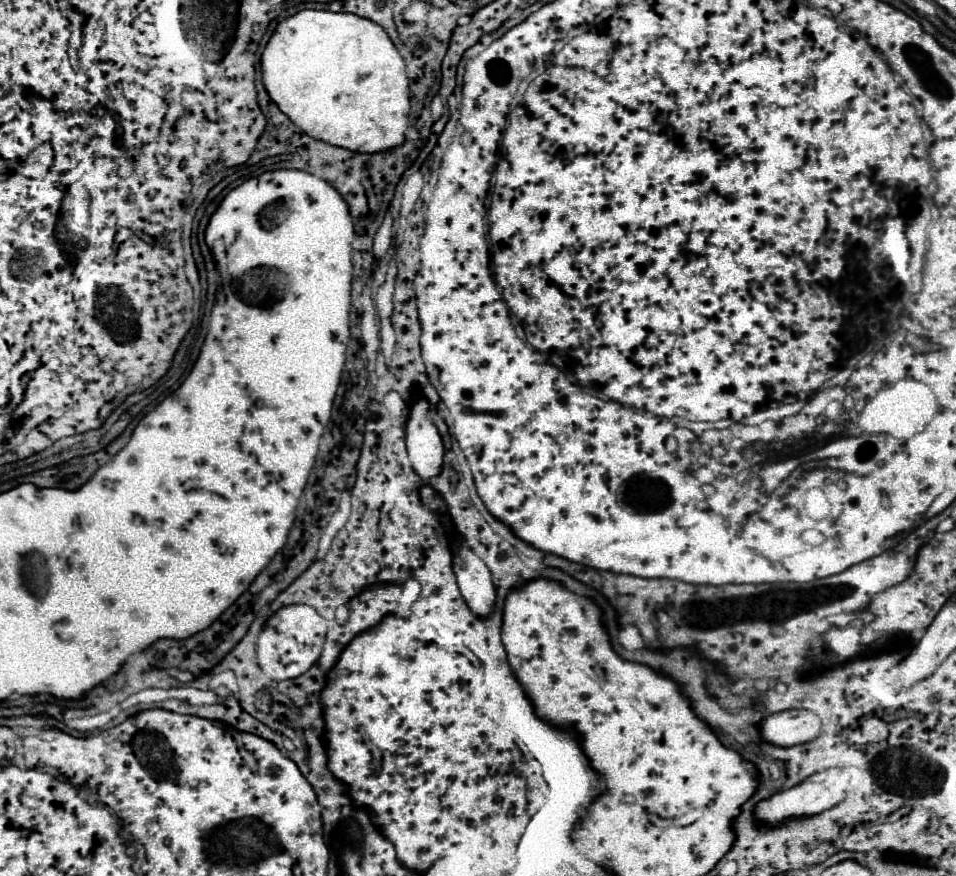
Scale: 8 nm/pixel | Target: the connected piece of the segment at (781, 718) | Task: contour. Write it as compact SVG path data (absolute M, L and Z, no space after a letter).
M785 710L771 714L759 724L763 740L777 746L811 742L821 732L821 718L809 710Z

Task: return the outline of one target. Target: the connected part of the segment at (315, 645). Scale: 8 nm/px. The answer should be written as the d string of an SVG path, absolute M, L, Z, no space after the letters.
M291 604L275 612L257 638L257 660L271 680L289 680L305 674L321 656L327 634L327 620L307 604Z

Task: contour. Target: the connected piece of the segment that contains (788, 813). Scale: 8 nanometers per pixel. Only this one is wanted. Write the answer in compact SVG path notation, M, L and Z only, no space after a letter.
M829 768L829 770L823 770L823 772L817 772L817 774L809 776L807 780L799 782L791 790L777 792L769 800L759 802L757 808L755 808L755 816L761 822L773 824L773 826L781 824L785 818L791 818L791 816L813 816L813 814L819 814L819 812L829 810L829 808L837 806L839 802L843 802L845 792L847 792L847 774L845 774L845 770L843 768Z

